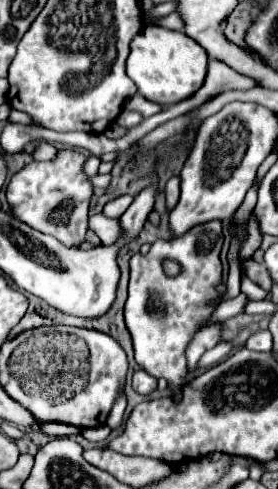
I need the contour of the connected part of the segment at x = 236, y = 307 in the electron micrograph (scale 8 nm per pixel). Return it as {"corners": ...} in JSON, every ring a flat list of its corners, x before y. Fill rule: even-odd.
{"corners":[[237,295,237,297,233,297,231,301,223,301,217,309,217,313,215,313,215,317,211,319,213,323,219,323,219,321,223,321,223,319,231,319,231,317,237,317,237,315,241,315,243,311,245,311,245,305,247,305,249,301,247,301,247,295]]}

